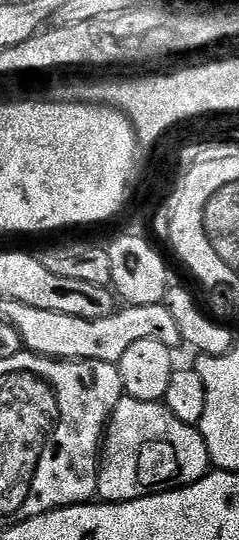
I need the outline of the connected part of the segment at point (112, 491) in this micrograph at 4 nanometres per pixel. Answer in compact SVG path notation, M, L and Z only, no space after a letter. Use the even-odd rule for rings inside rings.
M125 395L119 400L117 407L112 411L111 419L107 422L105 436L101 442L99 492L97 497L100 502L114 503L116 501L132 501L133 499L141 499L142 497L148 497L150 493L165 493L169 489L182 489L183 486L197 483L200 479L207 476L210 465L211 457L207 453L203 437L200 435L196 426L181 423L181 419L177 419L177 415L173 415L173 411L169 411L166 404L157 401L142 401L141 399L133 399L132 397Z

